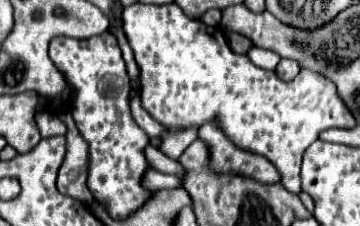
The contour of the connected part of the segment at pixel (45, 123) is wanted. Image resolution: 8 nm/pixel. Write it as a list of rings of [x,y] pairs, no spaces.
[[[43,112],[43,114],[37,114],[37,126],[41,130],[41,136],[43,138],[49,138],[49,136],[63,136],[67,132],[67,126],[53,114],[49,112]]]

